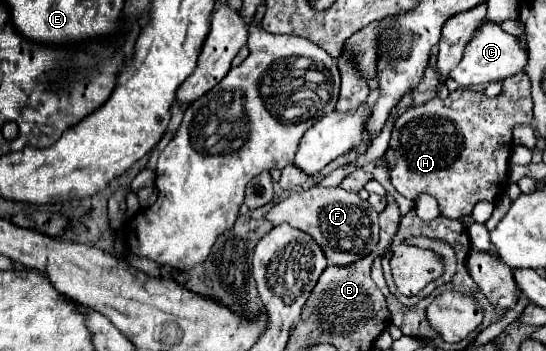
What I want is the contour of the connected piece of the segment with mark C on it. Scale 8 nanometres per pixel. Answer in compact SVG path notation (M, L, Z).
M484 25L466 45L464 57L458 67L452 69L450 77L462 87L470 85L488 85L492 81L504 81L516 73L524 73L528 65L528 47L520 43L518 37L506 33L500 25Z

